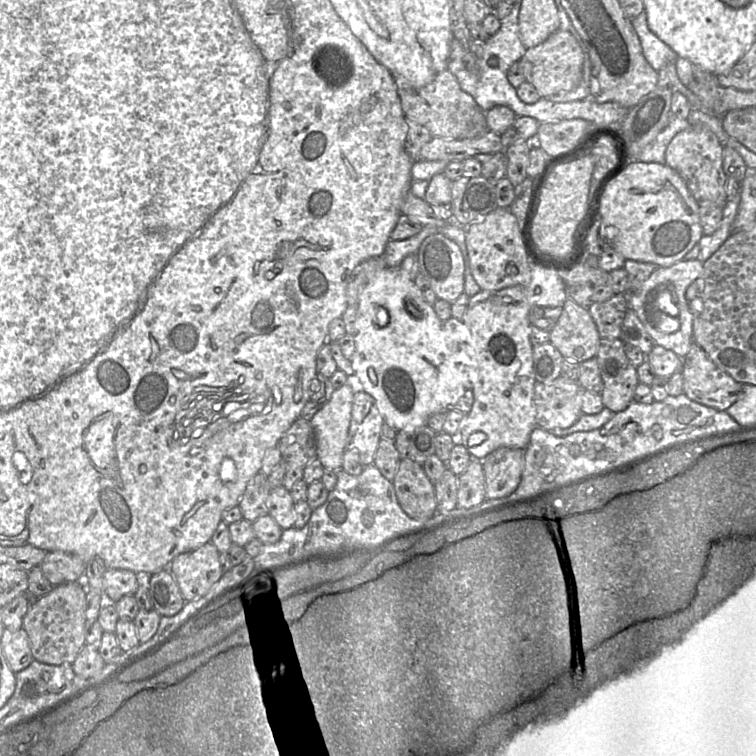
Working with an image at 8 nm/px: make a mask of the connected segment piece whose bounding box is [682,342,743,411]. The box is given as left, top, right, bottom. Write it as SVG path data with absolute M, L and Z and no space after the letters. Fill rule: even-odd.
M692 342L687 355L683 358L684 393L691 400L717 410L727 410L740 398L742 383L720 369L697 343Z

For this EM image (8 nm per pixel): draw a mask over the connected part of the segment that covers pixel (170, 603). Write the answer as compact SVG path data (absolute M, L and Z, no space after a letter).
M169 568L148 576L153 610L161 617L177 614L185 605L186 600Z

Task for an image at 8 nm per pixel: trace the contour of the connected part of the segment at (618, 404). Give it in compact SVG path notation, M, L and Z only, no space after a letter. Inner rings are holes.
M601 338L596 358L603 380L601 398L604 406L614 413L625 410L634 400L639 379L637 367L632 364L626 355L624 342L620 338Z

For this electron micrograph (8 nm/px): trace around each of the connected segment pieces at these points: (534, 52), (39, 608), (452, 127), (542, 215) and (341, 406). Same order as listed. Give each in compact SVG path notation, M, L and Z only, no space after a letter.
M557 30L543 43L526 50L519 60L525 77L541 96L547 98L560 92L573 90L583 75L583 52L574 36L564 30Z
M84 581L53 587L43 597L32 599L22 628L28 635L34 660L50 665L72 664L86 641L87 587Z
M448 69L419 90L411 87L397 87L397 90L405 118L424 126L432 138L472 139L483 135L487 129L485 112L472 96L460 88L455 76Z
M593 154L557 165L543 185L532 222L532 238L540 253L558 261L568 259L574 252L577 230L590 212L590 186L594 170Z
M350 383L335 389L329 401L310 421L315 432L317 458L324 468L332 471L342 467L354 393L354 386Z

